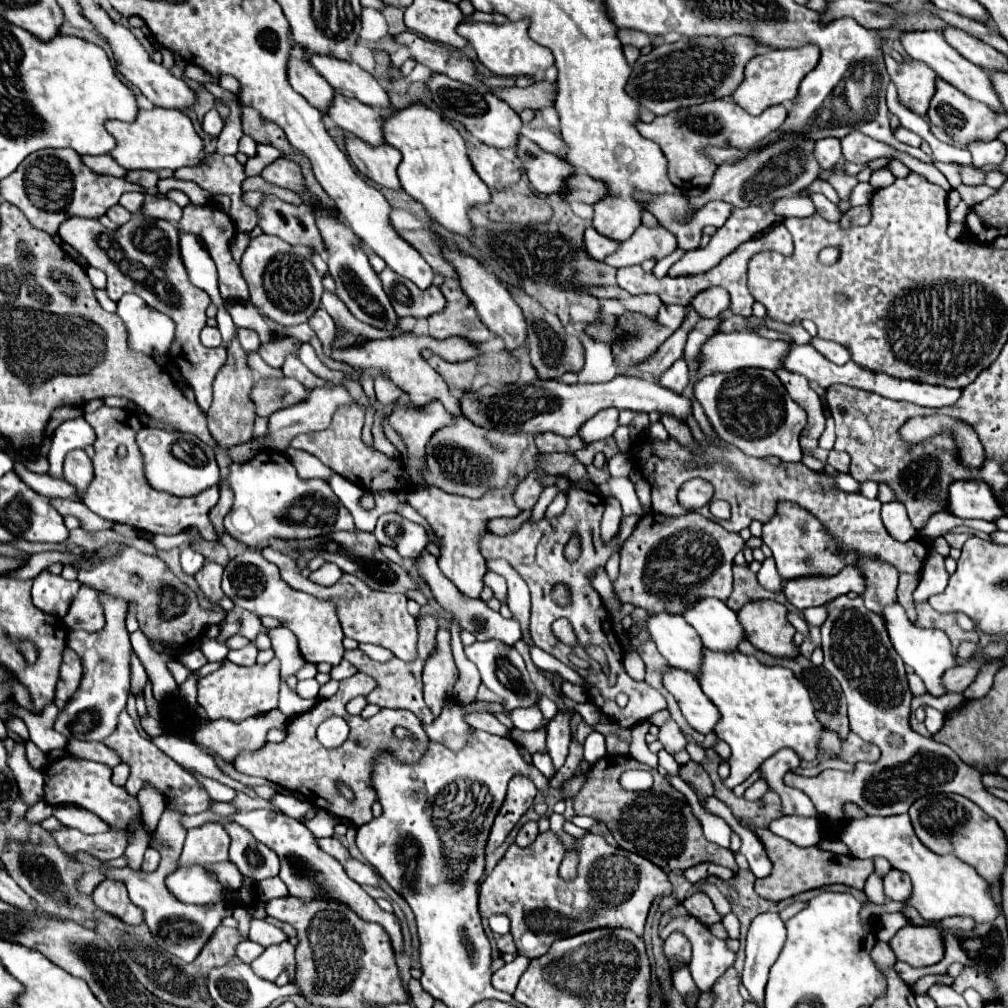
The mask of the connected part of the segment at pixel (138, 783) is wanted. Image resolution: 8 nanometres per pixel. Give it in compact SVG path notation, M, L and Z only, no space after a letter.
M124 709L122 715L118 717L118 727L112 735L108 735L104 741L102 741L106 747L110 747L112 751L118 753L120 761L130 765L130 775L128 775L128 781L126 781L126 793L136 797L138 791L144 787L144 785L152 785L158 793L162 793L162 797L166 799L166 805L174 811L180 811L180 813L186 813L186 815L194 815L194 813L202 813L202 811L208 811L210 805L212 805L212 797L206 797L206 791L204 787L186 771L182 771L180 765L176 765L168 755L164 755L152 741L146 741L138 729L136 729L136 723L132 721L132 717L128 715L128 711Z

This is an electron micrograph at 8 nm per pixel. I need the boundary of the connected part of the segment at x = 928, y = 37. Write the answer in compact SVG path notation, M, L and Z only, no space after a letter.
M928 29L928 31L902 33L902 35L900 35L900 43L902 43L902 47L906 49L906 53L908 53L912 59L922 61L922 63L934 67L934 71L936 71L944 81L948 81L950 85L958 87L962 93L970 95L972 99L978 99L978 101L986 103L988 107L992 107L992 109L996 109L996 111L1002 111L1002 103L998 103L998 97L994 95L994 89L990 87L990 79L986 79L986 73L984 73L978 65L974 65L974 63L970 63L966 57L962 57L956 49L952 49L952 47L942 39L942 35L938 35L938 31Z

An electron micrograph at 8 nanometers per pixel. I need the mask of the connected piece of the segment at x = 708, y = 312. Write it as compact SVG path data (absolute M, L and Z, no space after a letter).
M714 287L714 289L706 289L706 291L698 293L690 301L690 305L702 317L716 317L716 313L722 313L724 309L728 309L730 297L720 287Z

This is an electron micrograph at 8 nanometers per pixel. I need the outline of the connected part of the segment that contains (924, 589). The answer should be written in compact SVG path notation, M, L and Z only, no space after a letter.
M934 549L928 551L928 557L926 557L926 563L924 563L924 579L920 581L918 589L914 591L914 597L916 597L916 603L918 601L924 601L928 599L928 595L938 595L946 589L948 585L948 571L944 567L944 557L940 553L936 553Z

